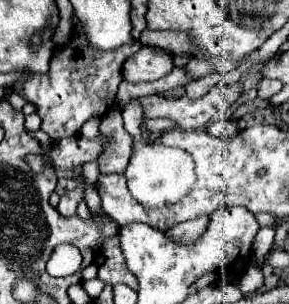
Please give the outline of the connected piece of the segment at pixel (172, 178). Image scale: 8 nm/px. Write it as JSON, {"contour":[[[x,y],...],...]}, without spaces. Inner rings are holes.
{"contour":[[[133,99],[123,107],[123,121],[125,121],[125,125],[123,125],[125,131],[129,131],[129,135],[133,137],[133,143],[131,143],[133,153],[131,153],[129,165],[125,169],[125,179],[127,179],[127,187],[129,187],[131,195],[141,205],[157,209],[157,207],[169,205],[171,199],[173,199],[173,193],[189,191],[189,179],[193,179],[193,169],[195,169],[195,163],[193,163],[191,155],[183,149],[157,145],[153,141],[143,139],[143,131],[141,131],[143,111],[141,111],[141,105],[139,105],[139,99]]]}

